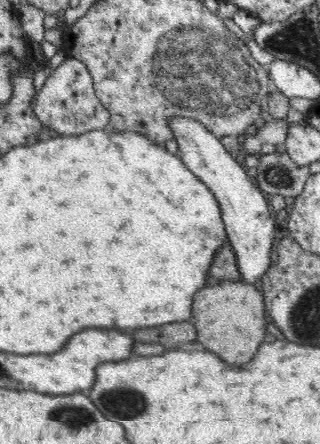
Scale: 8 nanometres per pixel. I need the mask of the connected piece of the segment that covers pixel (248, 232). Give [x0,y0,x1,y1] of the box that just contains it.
[166,116,276,284]

